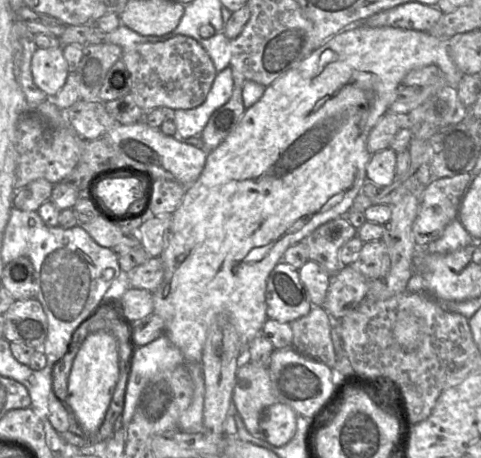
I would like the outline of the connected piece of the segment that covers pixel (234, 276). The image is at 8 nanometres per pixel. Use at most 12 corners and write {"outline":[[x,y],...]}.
{"outline":[[362,25],[267,86],[171,215],[153,313],[243,349],[290,246],[347,217],[406,74],[448,40]]}

